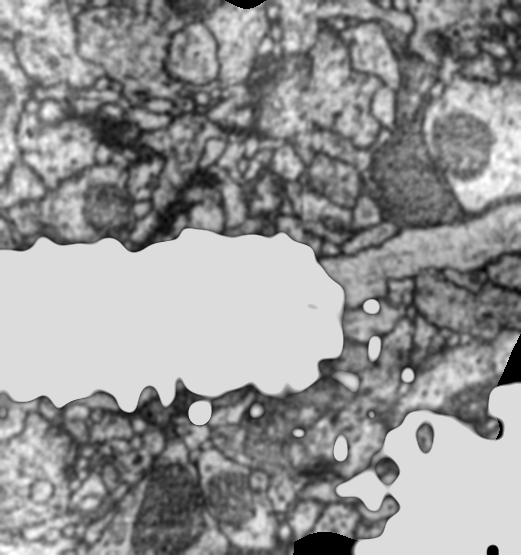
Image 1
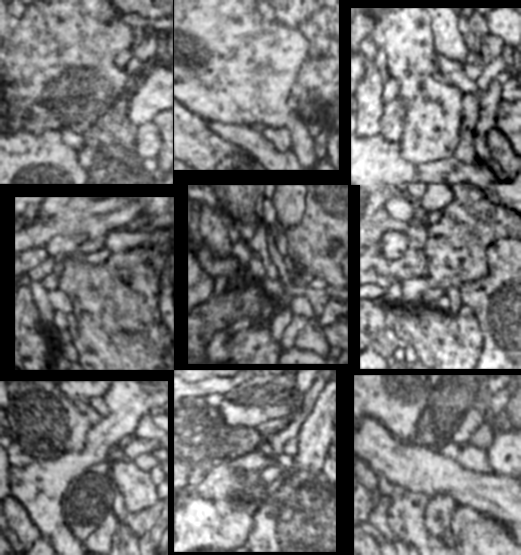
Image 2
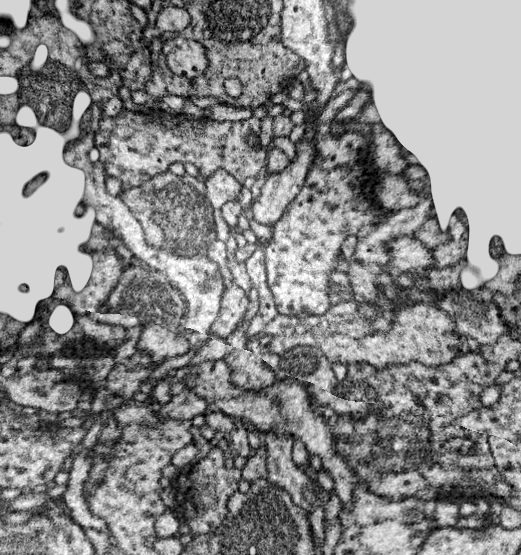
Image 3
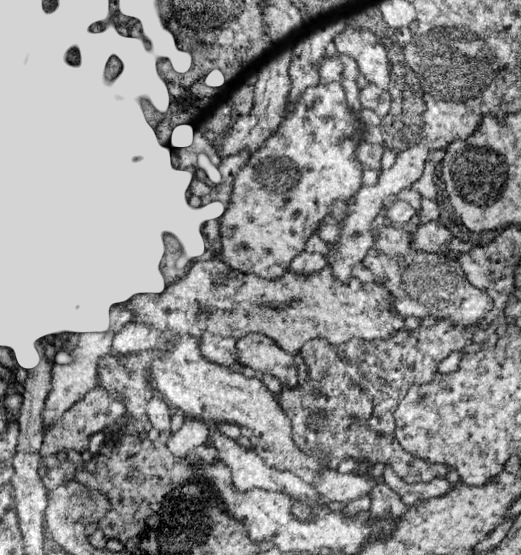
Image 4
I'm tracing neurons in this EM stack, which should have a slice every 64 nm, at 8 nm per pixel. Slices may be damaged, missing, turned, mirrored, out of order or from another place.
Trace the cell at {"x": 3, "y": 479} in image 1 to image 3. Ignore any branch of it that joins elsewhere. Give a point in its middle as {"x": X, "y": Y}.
{"x": 128, "y": 499}

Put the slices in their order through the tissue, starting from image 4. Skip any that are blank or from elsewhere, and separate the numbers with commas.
4, 3, 2, 1

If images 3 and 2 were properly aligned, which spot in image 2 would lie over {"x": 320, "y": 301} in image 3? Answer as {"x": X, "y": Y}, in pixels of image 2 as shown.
{"x": 404, "y": 144}

